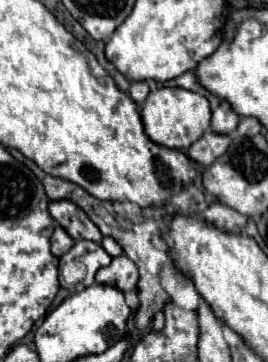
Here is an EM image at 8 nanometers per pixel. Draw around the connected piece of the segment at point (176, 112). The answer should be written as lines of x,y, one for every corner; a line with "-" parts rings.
159,87
149,93
149,97
141,105
141,117
145,125
145,133
151,141
161,143
165,147
187,151
207,129
211,121
209,101
195,93
181,87

